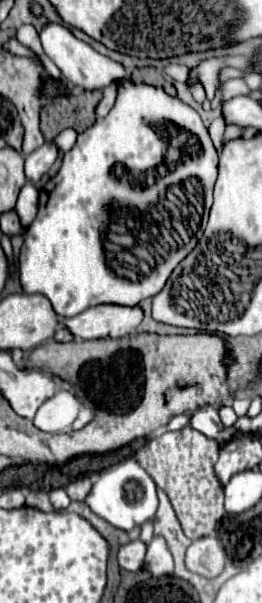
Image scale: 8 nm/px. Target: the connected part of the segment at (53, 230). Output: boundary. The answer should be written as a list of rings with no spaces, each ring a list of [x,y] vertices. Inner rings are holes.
[[[47,22],[41,28],[39,38],[43,52],[75,86],[101,90],[113,80],[119,80],[121,84],[111,112],[77,136],[73,150],[63,156],[61,170],[39,194],[39,212],[25,234],[19,256],[23,292],[45,294],[53,304],[53,310],[63,318],[77,316],[89,306],[105,302],[135,306],[157,294],[165,286],[173,268],[197,246],[199,240],[181,238],[183,230],[179,230],[179,222],[183,222],[183,228],[191,226],[187,224],[191,220],[197,222],[197,228],[203,226],[207,206],[213,198],[219,154],[201,116],[179,98],[169,96],[163,88],[131,84],[129,72],[119,62],[113,62],[89,44],[77,40],[71,30],[61,24]]]

